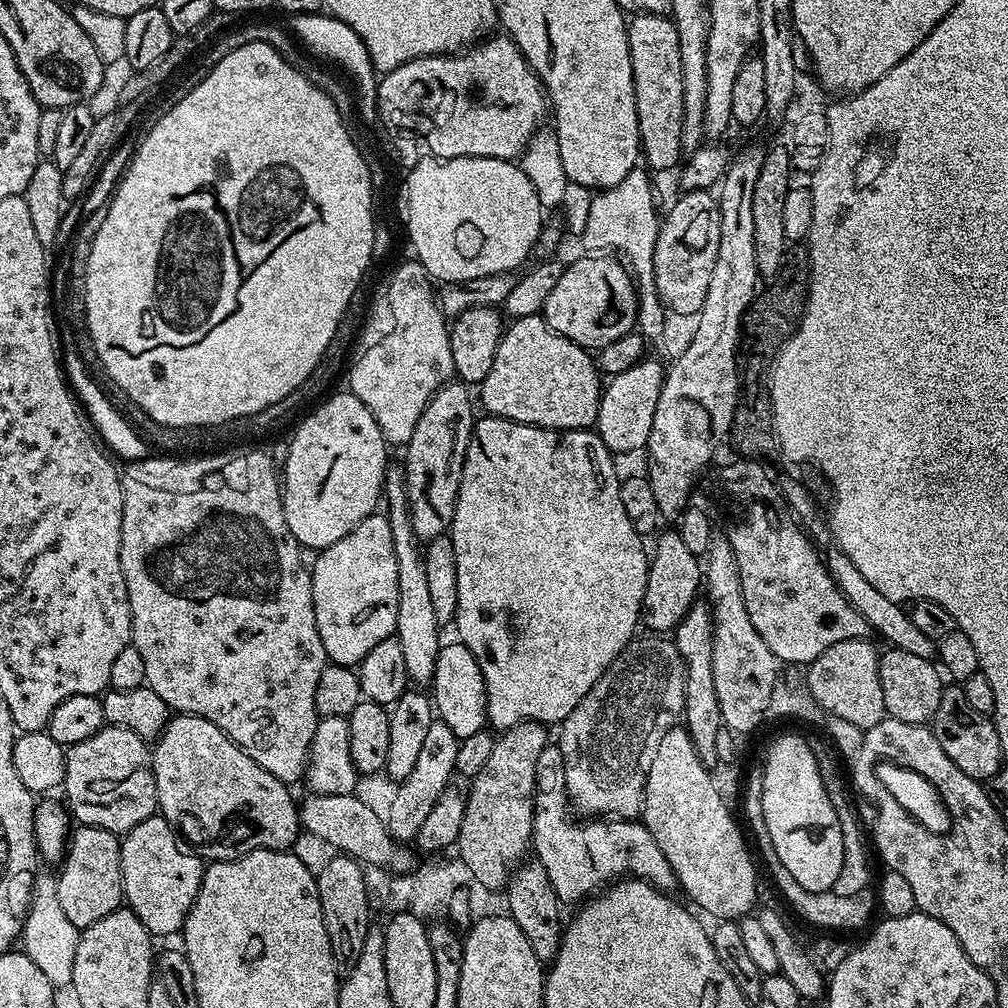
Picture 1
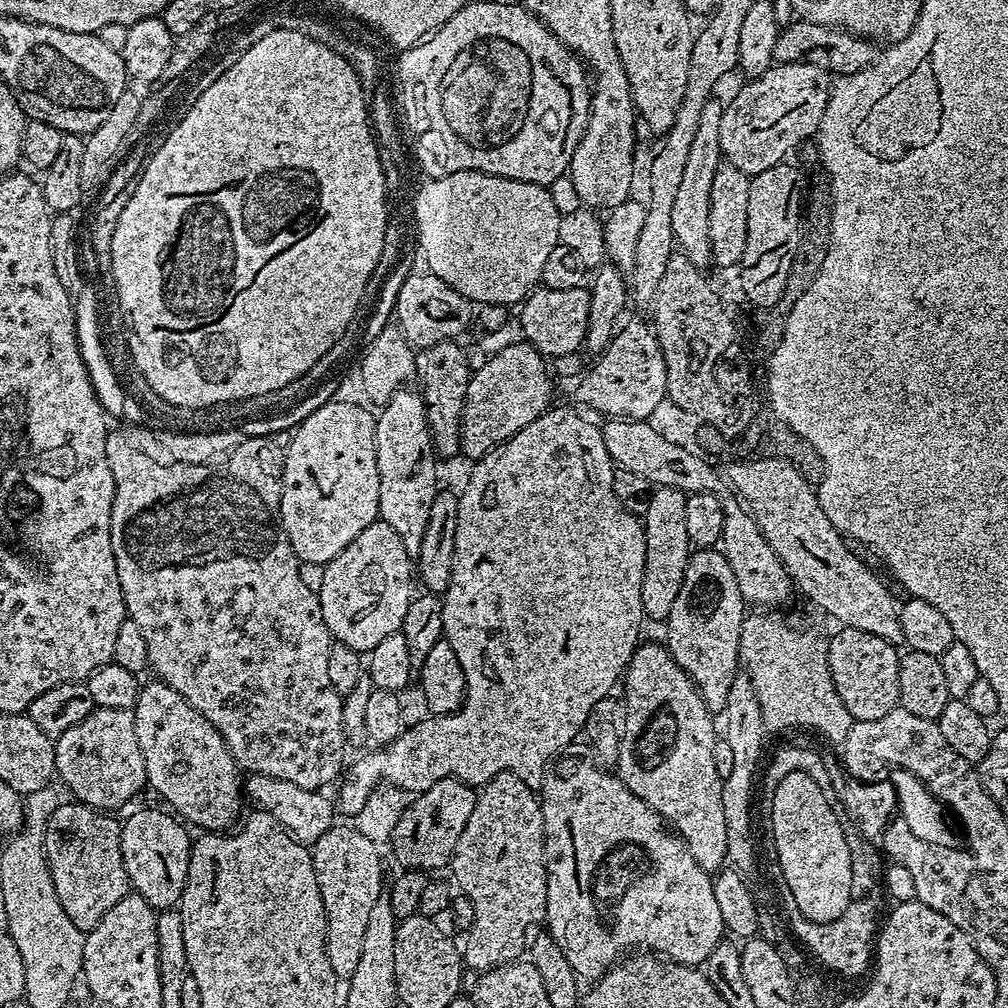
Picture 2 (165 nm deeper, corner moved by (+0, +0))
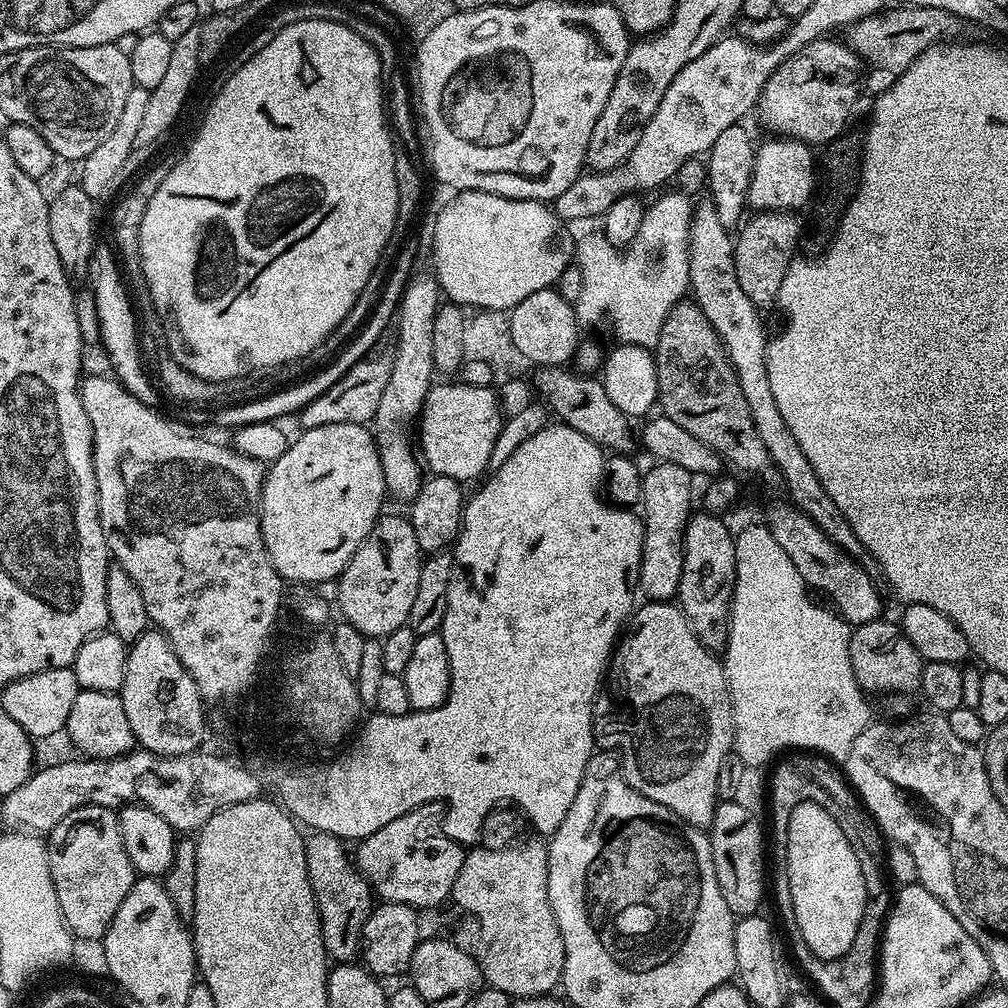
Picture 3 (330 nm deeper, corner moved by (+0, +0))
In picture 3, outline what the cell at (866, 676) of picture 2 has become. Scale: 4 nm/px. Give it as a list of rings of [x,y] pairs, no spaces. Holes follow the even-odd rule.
[[[887,618],[855,625],[849,638],[849,656],[854,678],[865,693],[904,694],[907,688],[919,685],[922,661],[918,650],[910,646],[899,623],[891,624]]]

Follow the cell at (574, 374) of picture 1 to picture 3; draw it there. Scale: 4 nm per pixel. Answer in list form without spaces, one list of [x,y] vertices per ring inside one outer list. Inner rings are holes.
[[[463,382],[433,383],[418,421],[418,448],[427,471],[438,476],[449,476],[461,482],[472,480],[475,476],[483,477],[489,471],[490,454],[494,454],[494,442],[498,442],[498,434],[504,421],[500,398],[495,387],[474,386]]]

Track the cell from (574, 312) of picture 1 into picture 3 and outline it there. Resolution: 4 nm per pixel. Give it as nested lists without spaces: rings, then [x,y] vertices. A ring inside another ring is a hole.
[[[543,288],[538,294],[530,294],[530,298],[522,298],[522,302],[511,309],[508,320],[514,344],[529,365],[564,366],[575,357],[576,345],[582,339],[582,325],[576,319],[574,304],[562,298],[556,290]]]

